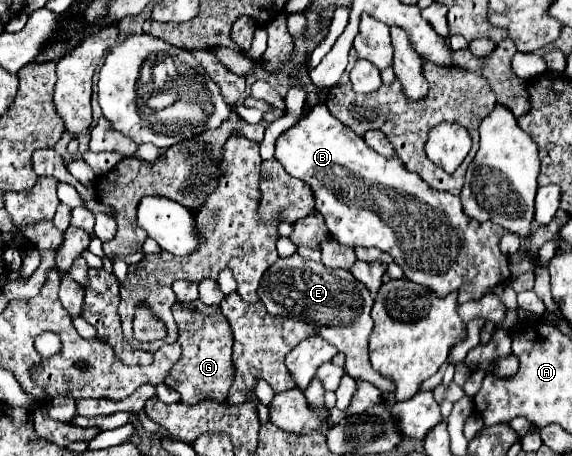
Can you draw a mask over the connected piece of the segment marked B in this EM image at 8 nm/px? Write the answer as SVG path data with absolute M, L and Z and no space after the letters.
M315 105L307 117L297 121L291 129L281 133L275 147L275 159L283 169L301 181L305 181L315 195L315 209L325 217L325 223L335 241L347 247L377 247L391 255L391 259L403 269L405 277L413 283L425 285L445 297L451 291L459 291L459 303L481 299L495 285L503 281L501 267L507 265L507 257L499 249L499 241L505 233L495 223L479 223L463 213L457 195L431 189L417 173L409 173L403 161L395 155L391 159L373 151L361 135L351 131L339 119L335 119L325 105Z

